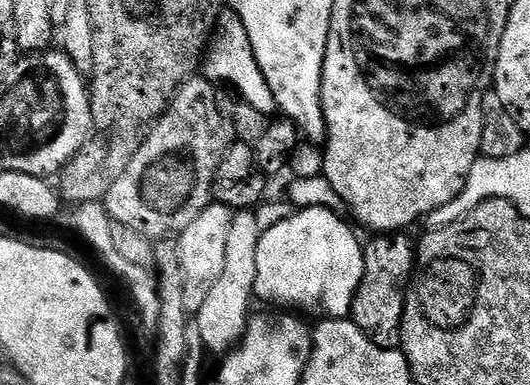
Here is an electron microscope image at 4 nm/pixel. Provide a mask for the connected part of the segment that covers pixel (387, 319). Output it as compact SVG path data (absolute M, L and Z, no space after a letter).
M403 231L380 233L372 236L372 241L363 245L363 278L355 292L349 317L372 343L382 349L399 349L403 339L403 304L407 298L407 287L411 284L411 274L415 272L417 248L416 242L410 241L407 236Z

